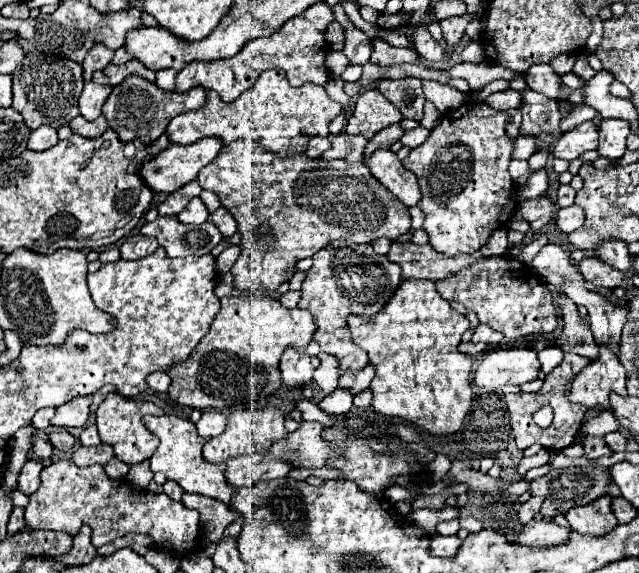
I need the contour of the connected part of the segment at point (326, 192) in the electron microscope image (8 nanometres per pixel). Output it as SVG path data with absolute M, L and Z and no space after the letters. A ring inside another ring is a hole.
M236 142L236 144L224 146L224 148L218 152L218 156L216 156L208 166L204 166L204 168L200 170L198 182L200 182L200 186L202 186L204 190L212 190L212 192L218 196L220 204L236 218L238 230L240 230L240 234L244 236L240 248L247 249L242 249L238 260L236 260L236 264L234 264L232 270L230 270L230 274L234 276L234 288L236 288L236 290L250 292L250 294L256 294L256 296L262 296L262 294L268 294L268 292L276 292L282 282L290 280L288 270L294 268L298 260L314 256L314 254L316 254L320 248L324 248L328 242L348 240L348 242L354 242L354 244L366 244L366 242L372 244L374 240L378 240L378 238L382 238L382 236L386 236L386 238L390 238L390 240L396 240L396 238L400 238L402 234L408 234L408 232L410 232L410 214L408 214L408 208L404 208L404 204L400 204L400 200L396 200L396 198L370 174L368 166L366 166L364 162L344 162L344 160L332 160L332 162L328 162L328 160L320 160L320 158L318 158L318 160L308 158L306 154L292 156L292 160L276 160L276 156L272 156L272 152L264 152L264 148L260 148L260 146L254 146L254 144L248 144L248 142ZM268 234L274 238L274 246L256 246L256 244L254 244L256 238L268 236Z

